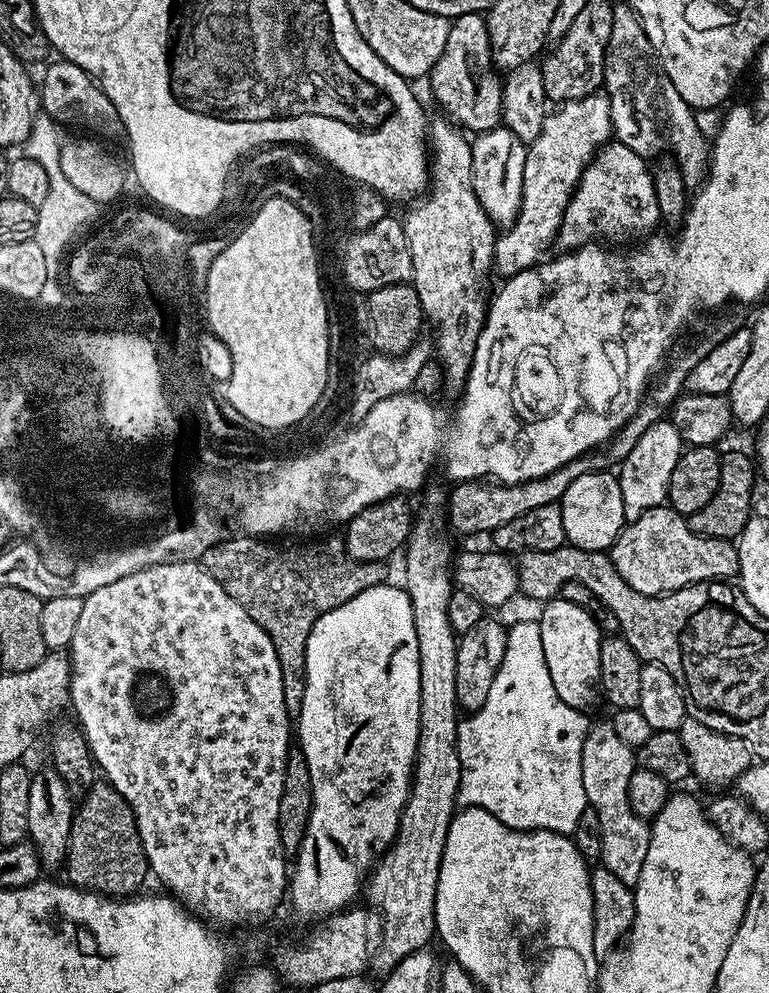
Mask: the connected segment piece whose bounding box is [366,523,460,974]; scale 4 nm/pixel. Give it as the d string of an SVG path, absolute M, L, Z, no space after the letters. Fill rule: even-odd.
M417 523L415 527L412 529L412 534L408 538L408 542L406 545L406 553L408 552L408 557L405 558L404 564L404 576L408 579L408 584L406 583L406 591L408 597L412 600L412 609L414 610L414 630L418 634L418 662L420 663L420 737L418 738L418 746L416 747L416 762L412 769L412 786L408 790L408 801L404 804L404 811L400 813L400 831L396 834L396 839L392 841L390 847L379 857L378 863L371 869L370 875L367 877L366 880L366 892L368 888L368 900L370 903L373 904L374 907L380 908L380 912L384 915L384 941L380 944L380 949L375 949L374 952L374 968L376 964L376 968L380 971L380 974L387 974L392 971L393 968L396 967L396 964L401 960L402 957L408 956L411 952L418 952L421 951L425 947L424 944L427 942L428 939L433 939L435 930L436 930L436 883L438 882L438 874L440 873L440 859L442 858L442 854L444 853L444 843L446 842L446 838L448 837L448 827L450 826L450 822L452 821L454 813L457 811L458 805L456 802L456 795L458 794L458 782L460 781L460 763L458 762L458 746L456 745L456 726L458 723L458 715L456 716L456 712L458 713L458 705L456 702L456 683L454 682L454 674L456 673L456 645L458 643L458 633L452 629L452 623L450 622L450 614L448 611L450 610L450 600L452 598L452 593L454 591L454 580L453 577L450 575L450 569L453 567L454 564L454 551L452 552L452 548L448 545L448 540L444 536L439 536L438 533L434 532L430 525L428 524L420 524Z

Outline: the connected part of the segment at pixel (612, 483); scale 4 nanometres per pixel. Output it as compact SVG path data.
M611 471L587 472L562 494L558 501L562 510L562 523L566 525L566 541L573 548L590 550L591 552L608 552L612 543L626 523L624 518L624 503L622 502L622 486Z

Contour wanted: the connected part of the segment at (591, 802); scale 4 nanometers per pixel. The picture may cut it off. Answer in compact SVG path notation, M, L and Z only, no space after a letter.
M611 722L593 723L589 727L586 742L582 742L582 786L586 790L588 806L596 811L598 823L602 826L599 859L614 878L629 886L636 885L638 874L642 874L642 862L646 862L652 833L649 821L638 818L638 814L630 810L630 798L626 798L626 786L630 786L630 774L635 767L634 749L614 734Z

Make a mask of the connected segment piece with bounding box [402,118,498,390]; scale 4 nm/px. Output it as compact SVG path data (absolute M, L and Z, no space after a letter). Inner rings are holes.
M447 118L433 119L430 124L430 183L426 189L426 195L417 199L411 205L405 216L402 216L406 242L410 246L410 258L412 259L412 278L411 285L416 288L418 298L421 300L421 310L424 312L427 323L436 327L436 336L434 335L434 352L444 367L444 383L448 388L463 389L464 384L468 381L470 366L474 362L474 350L480 337L480 331L484 325L486 315L486 296L484 300L484 283L488 280L488 275L493 275L494 261L496 259L496 237L498 235L497 225L489 220L488 215L482 210L478 202L478 194L474 194L474 178L472 177L472 146L469 137L457 125L453 124Z

